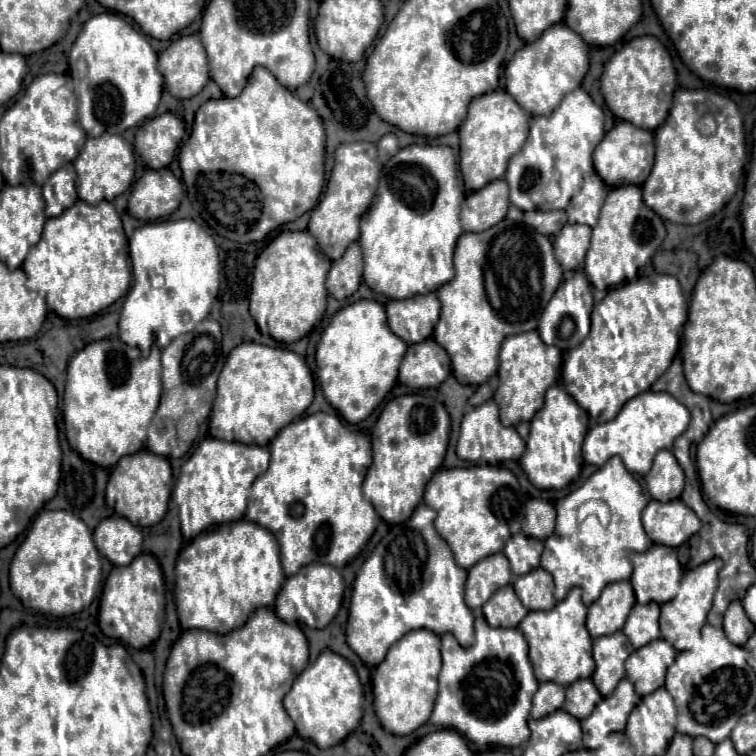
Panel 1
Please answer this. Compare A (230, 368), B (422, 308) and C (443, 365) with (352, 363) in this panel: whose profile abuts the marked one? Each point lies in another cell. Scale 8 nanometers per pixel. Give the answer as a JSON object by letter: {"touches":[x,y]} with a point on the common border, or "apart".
{"A":{"touches":[313,376]},"B":{"touches":[391,329]},"C":{"touches":[400,363]}}

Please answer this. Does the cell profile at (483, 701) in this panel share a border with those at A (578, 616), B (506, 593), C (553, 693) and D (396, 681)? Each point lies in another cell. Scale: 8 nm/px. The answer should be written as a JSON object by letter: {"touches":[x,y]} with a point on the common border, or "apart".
{"A":{"touches":[528,654]},"B":{"touches":[492,625]},"C":{"touches":[532,699]},"D":{"touches":[436,679]}}

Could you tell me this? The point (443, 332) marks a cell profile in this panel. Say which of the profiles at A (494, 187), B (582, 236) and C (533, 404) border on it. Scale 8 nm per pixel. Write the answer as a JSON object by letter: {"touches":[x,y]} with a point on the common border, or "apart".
{"A":{"touches":[484,229]},"B":{"touches":[554,256]},"C":{"touches":[502,343]}}

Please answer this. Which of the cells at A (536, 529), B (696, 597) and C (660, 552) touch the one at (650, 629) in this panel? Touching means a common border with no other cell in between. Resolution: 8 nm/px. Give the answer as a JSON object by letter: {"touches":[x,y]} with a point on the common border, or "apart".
{"A":"apart","B":{"touches":[658,621]},"C":{"touches":[649,601]}}

